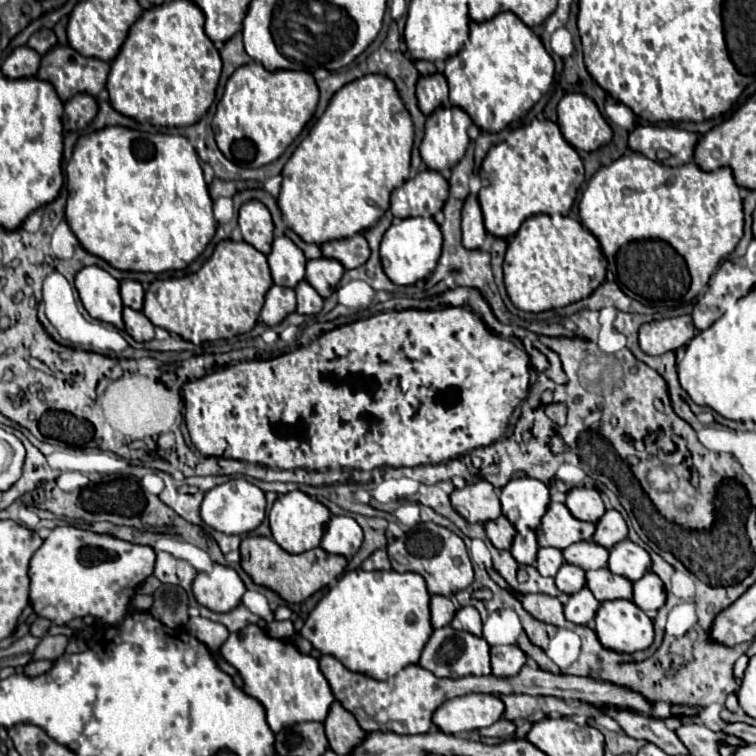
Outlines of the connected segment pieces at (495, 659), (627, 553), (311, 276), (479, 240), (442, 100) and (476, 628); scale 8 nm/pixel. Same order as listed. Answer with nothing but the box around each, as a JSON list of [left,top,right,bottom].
[[490,645,526,677],[608,539,652,583],[306,259,344,299],[462,195,486,249],[416,73,450,117],[450,607,482,637]]

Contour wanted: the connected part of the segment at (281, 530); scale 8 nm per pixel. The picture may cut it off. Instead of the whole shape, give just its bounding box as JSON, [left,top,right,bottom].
[270,491,330,553]

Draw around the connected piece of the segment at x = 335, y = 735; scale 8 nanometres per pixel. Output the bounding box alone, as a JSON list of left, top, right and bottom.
[324,701,366,755]

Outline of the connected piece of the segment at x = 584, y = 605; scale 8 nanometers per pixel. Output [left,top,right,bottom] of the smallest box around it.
[564,587,600,625]

